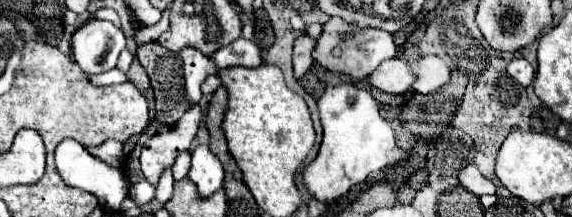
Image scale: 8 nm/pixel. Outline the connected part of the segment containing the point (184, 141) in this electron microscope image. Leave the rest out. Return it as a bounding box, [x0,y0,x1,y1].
[141,104,203,186]

